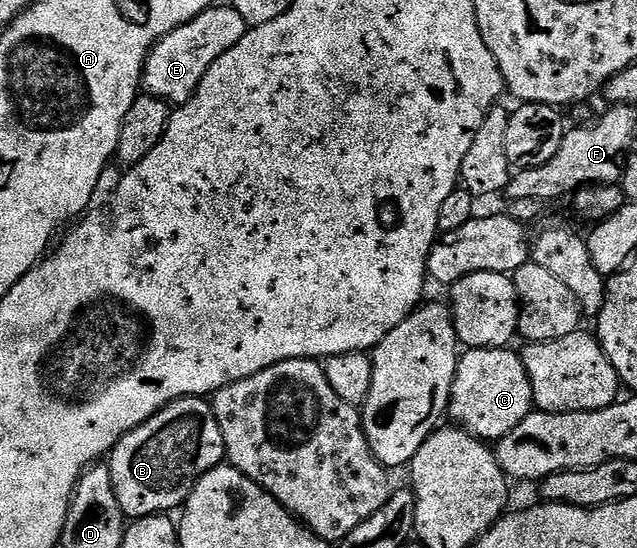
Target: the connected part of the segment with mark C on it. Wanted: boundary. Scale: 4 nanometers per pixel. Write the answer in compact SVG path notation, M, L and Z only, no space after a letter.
M511 348L468 349L460 357L449 407L449 418L455 421L452 423L456 427L467 430L477 438L498 440L513 432L513 428L517 428L517 424L533 412L533 388L522 357L513 351Z

